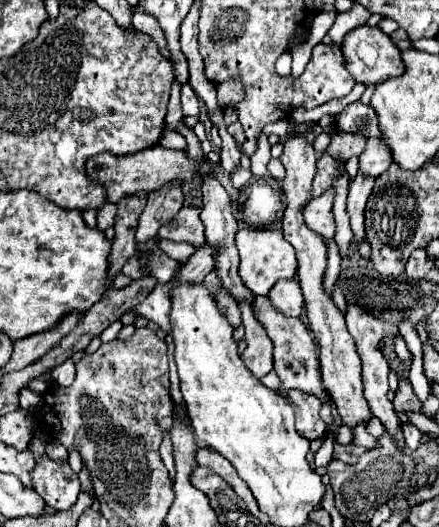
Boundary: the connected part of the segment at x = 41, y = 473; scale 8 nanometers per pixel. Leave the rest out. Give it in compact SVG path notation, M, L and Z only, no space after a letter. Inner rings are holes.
M34 438L30 442L32 454L36 456L36 466L30 472L34 490L46 500L48 506L54 510L68 510L74 506L78 494L80 494L80 480L78 474L70 468L68 460L56 462L44 452L44 442Z

